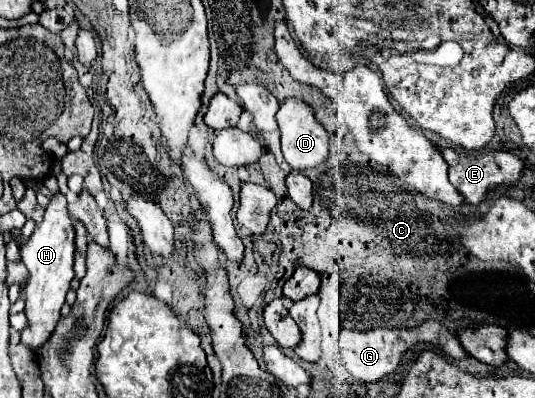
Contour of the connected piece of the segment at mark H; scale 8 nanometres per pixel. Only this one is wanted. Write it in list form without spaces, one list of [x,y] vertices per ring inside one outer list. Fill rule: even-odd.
[[[55,176],[45,178],[45,186],[51,190],[49,206],[45,208],[41,224],[37,224],[31,238],[21,246],[21,260],[29,270],[29,282],[25,286],[25,314],[29,326],[21,332],[21,344],[31,350],[37,350],[53,332],[59,310],[65,304],[65,294],[69,290],[69,282],[73,280],[73,252],[75,252],[75,230],[73,220],[67,210],[65,194],[59,192],[55,184]]]

